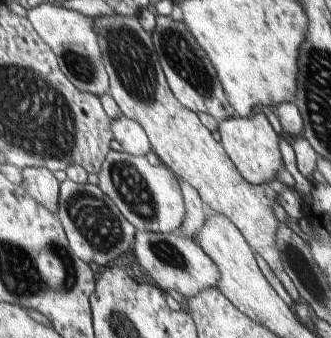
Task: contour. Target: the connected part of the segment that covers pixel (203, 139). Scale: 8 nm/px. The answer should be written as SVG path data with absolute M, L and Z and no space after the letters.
M138 16L94 17L92 27L102 47L102 63L110 75L110 94L114 95L124 115L144 127L159 159L195 188L205 209L226 215L240 228L251 248L267 262L294 303L304 302L292 277L284 269L276 243L282 223L276 219L272 206L280 205L279 194L270 185L250 183L238 171L223 143L216 141L212 131L202 123L199 114L182 105L174 95L152 34L140 25Z

